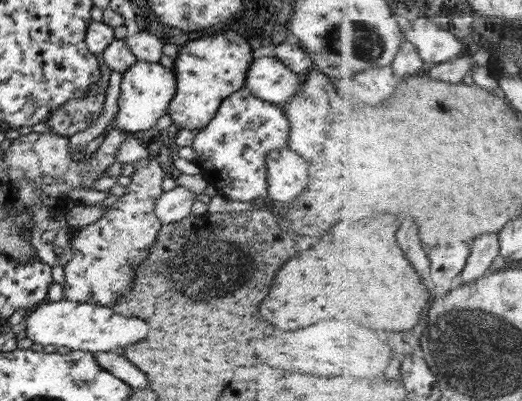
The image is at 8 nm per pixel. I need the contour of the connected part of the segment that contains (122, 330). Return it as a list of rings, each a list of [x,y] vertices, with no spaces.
[[[68,300],[44,301],[32,308],[24,316],[24,335],[32,343],[55,345],[87,352],[116,352],[123,355],[122,349],[140,341],[148,327],[143,320],[126,318],[112,312],[110,306],[91,303],[76,303]]]

